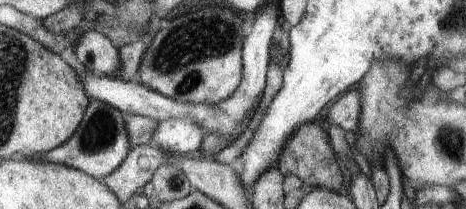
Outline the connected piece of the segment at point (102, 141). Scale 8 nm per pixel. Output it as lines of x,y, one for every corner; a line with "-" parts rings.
90,99
74,133
57,148
33,156
31,160
71,167
93,178
110,175
126,159
129,148
124,120
126,115
101,101

